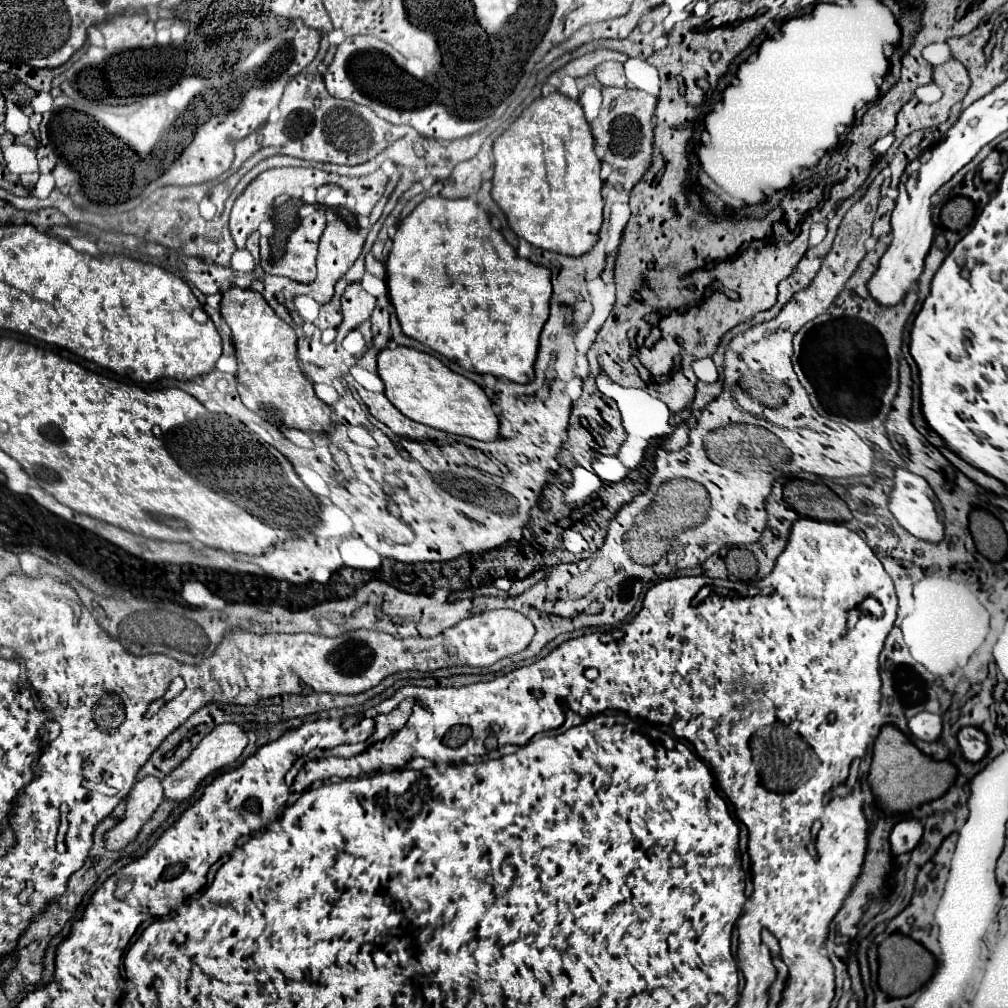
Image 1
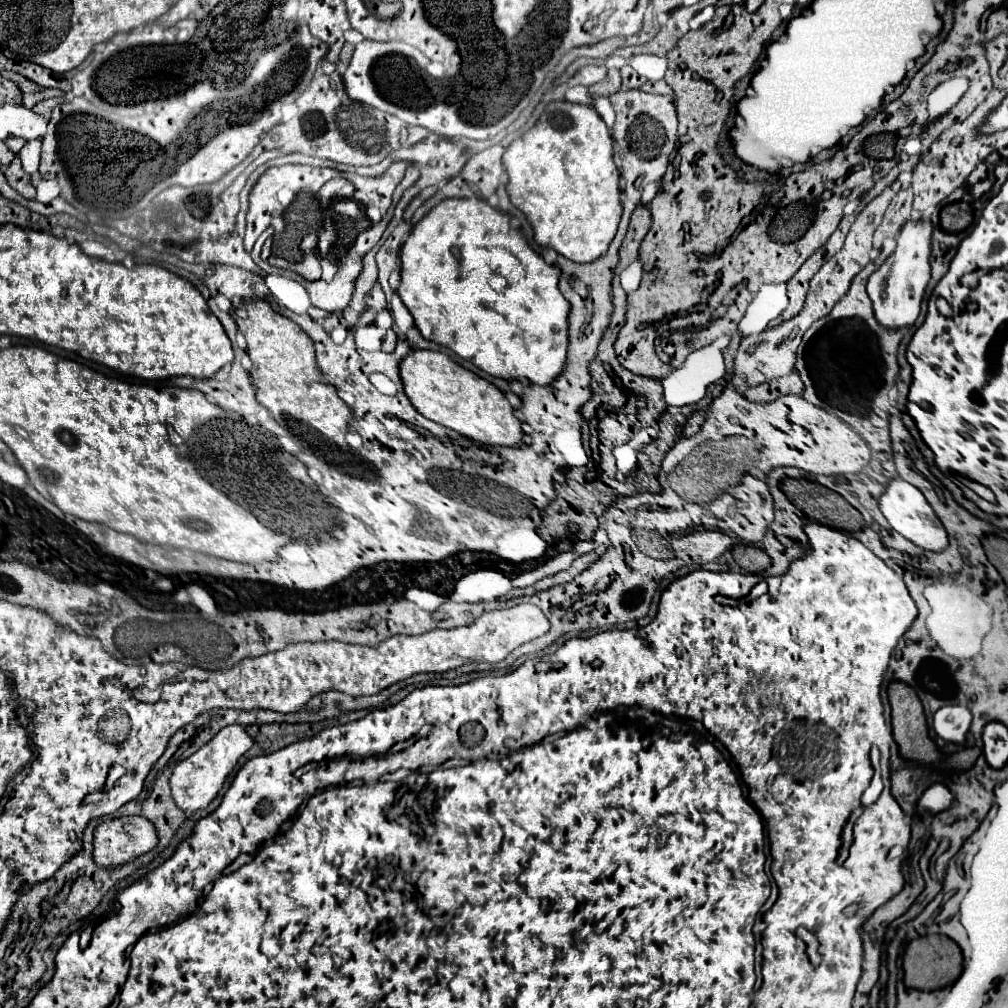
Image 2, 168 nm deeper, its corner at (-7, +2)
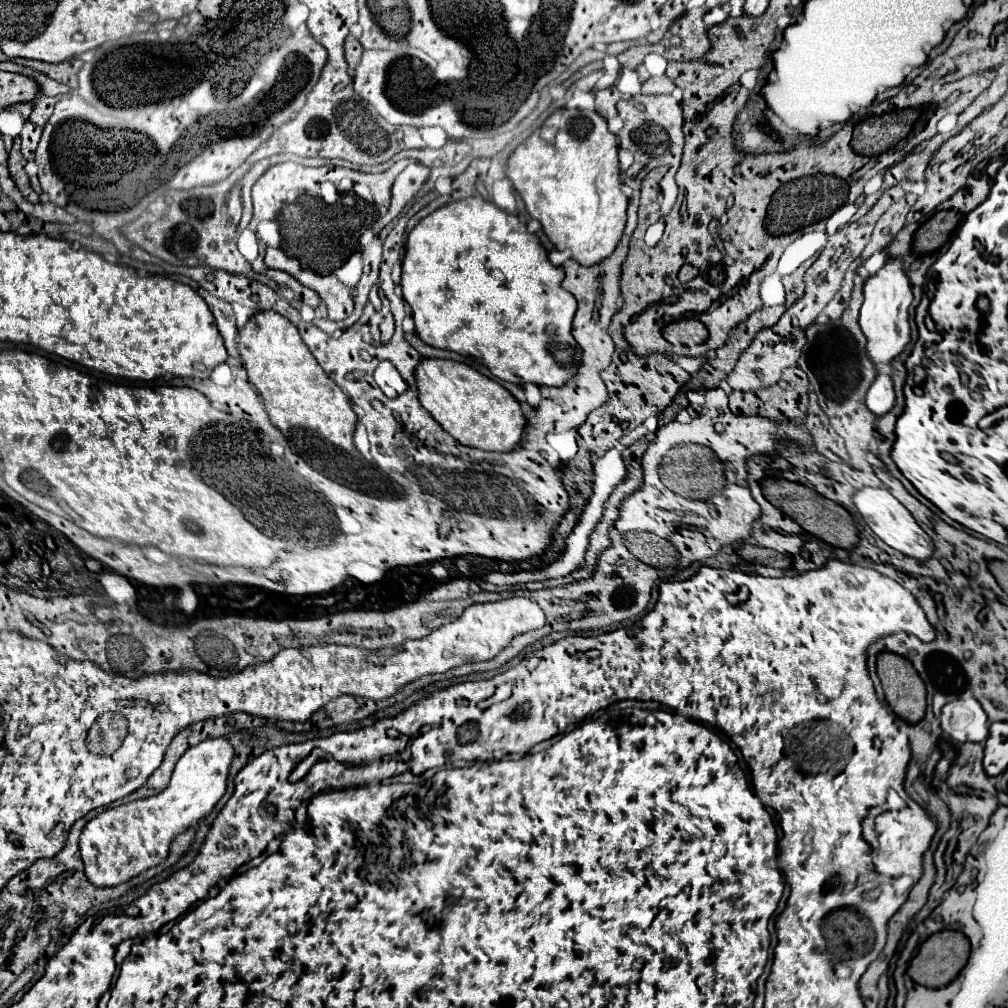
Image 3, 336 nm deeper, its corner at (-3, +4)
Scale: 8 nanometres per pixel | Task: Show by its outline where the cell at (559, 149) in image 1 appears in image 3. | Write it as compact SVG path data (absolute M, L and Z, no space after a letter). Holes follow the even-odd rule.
M557 110L545 120L545 126L559 128L557 144L545 144L539 138L539 132L535 132L509 156L507 178L521 194L531 218L543 224L545 234L557 246L557 250L571 250L573 260L577 260L581 266L599 264L613 254L627 222L629 198L621 192L621 170L617 158L619 140L609 132L607 120L603 116L587 110Z

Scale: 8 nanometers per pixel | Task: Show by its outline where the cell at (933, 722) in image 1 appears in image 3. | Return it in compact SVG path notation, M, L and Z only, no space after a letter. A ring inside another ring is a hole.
M959 698L943 706L941 728L957 744L985 742L989 738L989 718L975 698Z

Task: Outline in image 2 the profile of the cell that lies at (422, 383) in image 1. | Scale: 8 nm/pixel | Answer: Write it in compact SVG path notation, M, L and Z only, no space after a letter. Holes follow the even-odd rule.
M411 350L399 364L399 376L407 398L425 418L479 444L517 446L521 442L521 422L513 416L513 408L503 392L491 382L455 364L449 356L431 350Z

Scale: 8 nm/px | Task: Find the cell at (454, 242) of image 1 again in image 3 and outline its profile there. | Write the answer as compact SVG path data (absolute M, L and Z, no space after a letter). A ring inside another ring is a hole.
M465 198L465 200L457 200L457 202L441 206L439 210L435 210L427 218L423 218L409 232L407 250L405 250L405 258L403 258L401 288L403 288L403 298L413 308L413 320L415 320L417 336L425 344L429 344L433 348L445 348L445 350L453 350L457 354L473 356L479 362L483 362L491 370L493 376L497 376L499 380L505 380L505 382L513 382L513 384L533 382L537 386L565 386L571 378L575 378L575 374L581 366L581 348L579 348L579 344L575 342L575 338L571 334L571 322L573 322L573 316L575 316L575 310L577 310L577 300L571 292L561 288L563 278L565 278L563 268L557 268L549 262L547 250L543 248L539 238L535 234L527 232L527 226L515 214L509 214L509 212L497 208L493 202L489 202L485 198Z

